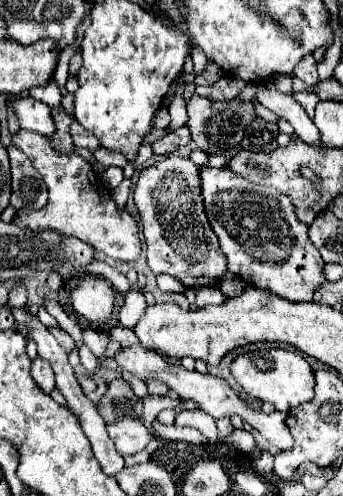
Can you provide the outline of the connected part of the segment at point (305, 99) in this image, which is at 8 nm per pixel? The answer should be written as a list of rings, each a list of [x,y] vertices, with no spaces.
[[[302,91],[302,93],[294,93],[294,99],[306,109],[306,113],[308,113],[308,117],[313,120],[315,115],[315,107],[316,103],[320,101],[312,91]]]

